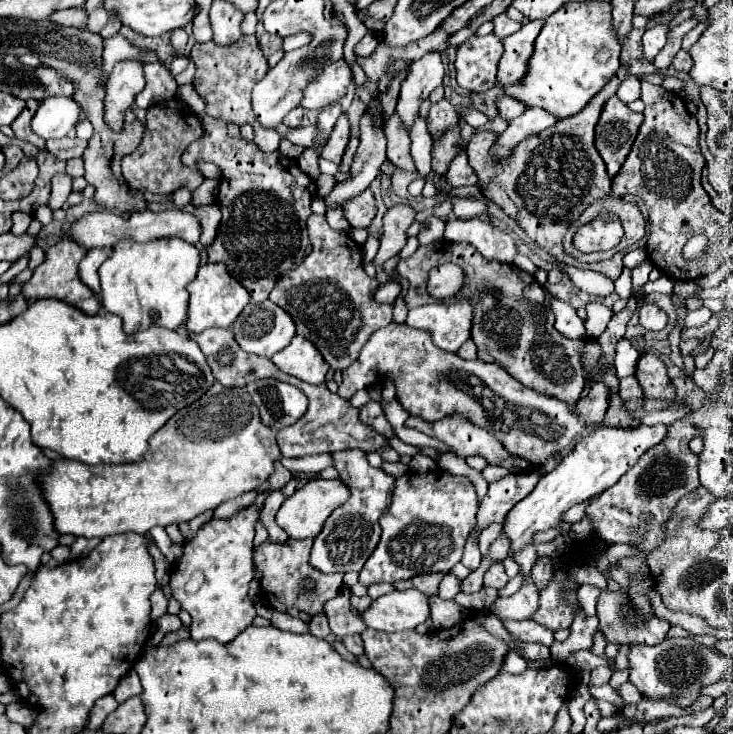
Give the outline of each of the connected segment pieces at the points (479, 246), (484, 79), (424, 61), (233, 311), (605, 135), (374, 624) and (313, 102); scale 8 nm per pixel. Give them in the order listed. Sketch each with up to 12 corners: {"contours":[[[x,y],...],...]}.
{"contours":[[[480,218],[448,222],[444,239],[512,262],[512,236]],[[468,38],[456,56],[458,84],[470,92],[496,86],[502,40]],[[438,52],[414,60],[396,112],[412,128],[418,106],[442,84]],[[204,264],[186,286],[184,328],[230,328],[250,302],[226,266]],[[612,96],[596,126],[596,148],[614,178],[644,116]],[[390,592],[362,612],[368,628],[414,630],[430,618],[428,596]],[[340,60],[316,70],[300,106],[322,110],[346,94],[350,66]]]}

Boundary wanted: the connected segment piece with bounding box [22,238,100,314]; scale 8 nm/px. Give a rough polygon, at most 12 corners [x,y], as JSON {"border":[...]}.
{"border":[[72,238],[46,250],[22,288],[98,314],[98,296],[80,282],[88,250]]}

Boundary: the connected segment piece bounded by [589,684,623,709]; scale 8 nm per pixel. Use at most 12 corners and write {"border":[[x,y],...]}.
{"border":[[609,685],[589,688],[591,696],[610,702],[618,709],[623,700]]}

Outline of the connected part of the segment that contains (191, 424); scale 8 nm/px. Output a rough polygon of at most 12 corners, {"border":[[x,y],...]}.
{"border":[[218,382],[134,464],[52,460],[58,534],[182,524],[258,490],[282,456]]}

